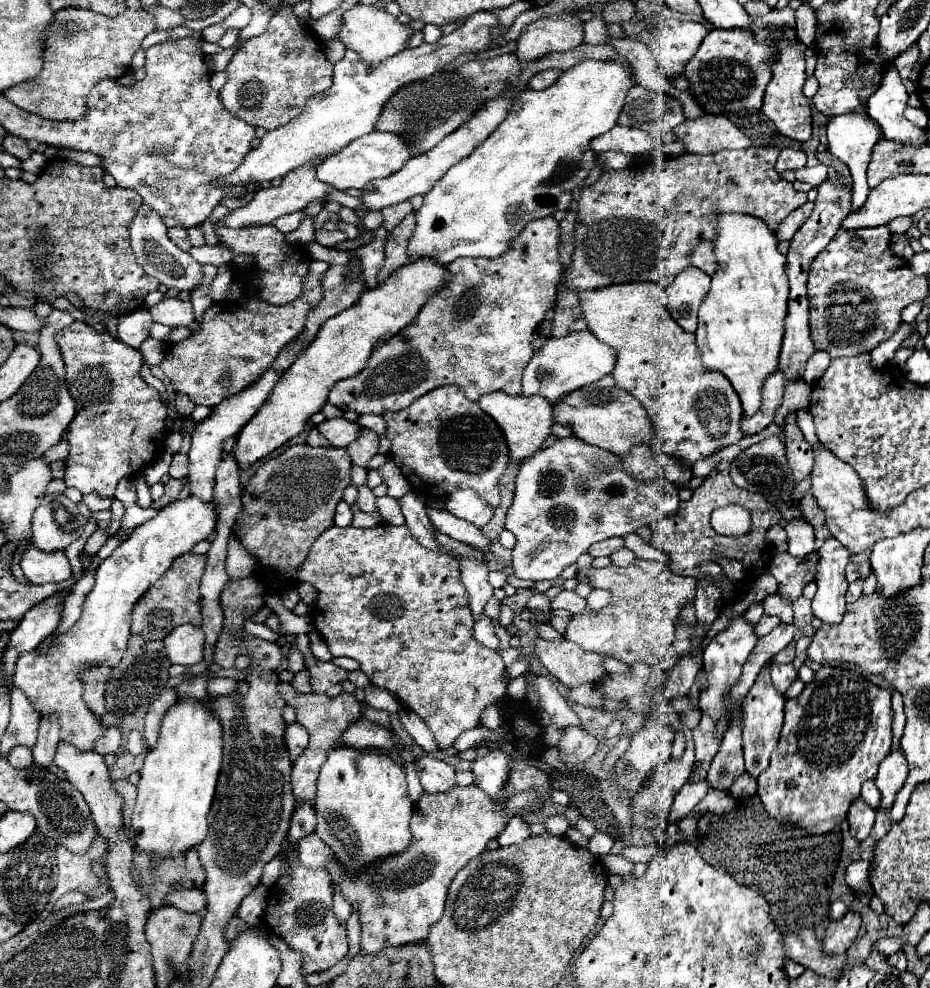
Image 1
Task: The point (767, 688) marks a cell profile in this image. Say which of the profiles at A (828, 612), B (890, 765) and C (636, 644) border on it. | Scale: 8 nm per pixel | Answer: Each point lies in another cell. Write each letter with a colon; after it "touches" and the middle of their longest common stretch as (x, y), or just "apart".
A: apart
B: apart
C: apart

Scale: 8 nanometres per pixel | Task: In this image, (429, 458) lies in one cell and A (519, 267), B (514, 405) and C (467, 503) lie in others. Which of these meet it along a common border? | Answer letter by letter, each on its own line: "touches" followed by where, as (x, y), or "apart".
A: touches (433, 389)
B: touches (498, 427)
C: touches (475, 492)

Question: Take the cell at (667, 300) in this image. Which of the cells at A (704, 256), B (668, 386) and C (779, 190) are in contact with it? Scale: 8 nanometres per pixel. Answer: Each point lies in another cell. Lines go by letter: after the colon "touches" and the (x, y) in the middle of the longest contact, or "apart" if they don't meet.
A: touches (702, 270)
B: touches (671, 315)
C: touches (678, 274)

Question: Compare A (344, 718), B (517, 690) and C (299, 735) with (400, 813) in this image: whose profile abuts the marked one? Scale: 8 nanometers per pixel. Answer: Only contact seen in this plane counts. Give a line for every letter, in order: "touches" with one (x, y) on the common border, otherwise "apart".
A: touches (319, 771)
B: apart
C: apart

